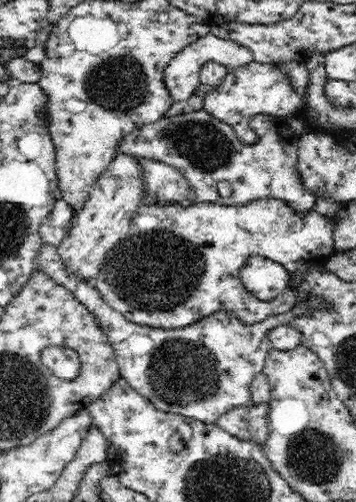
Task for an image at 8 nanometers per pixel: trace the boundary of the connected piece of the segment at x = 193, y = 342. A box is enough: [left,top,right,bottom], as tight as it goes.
[38,242,303,423]

